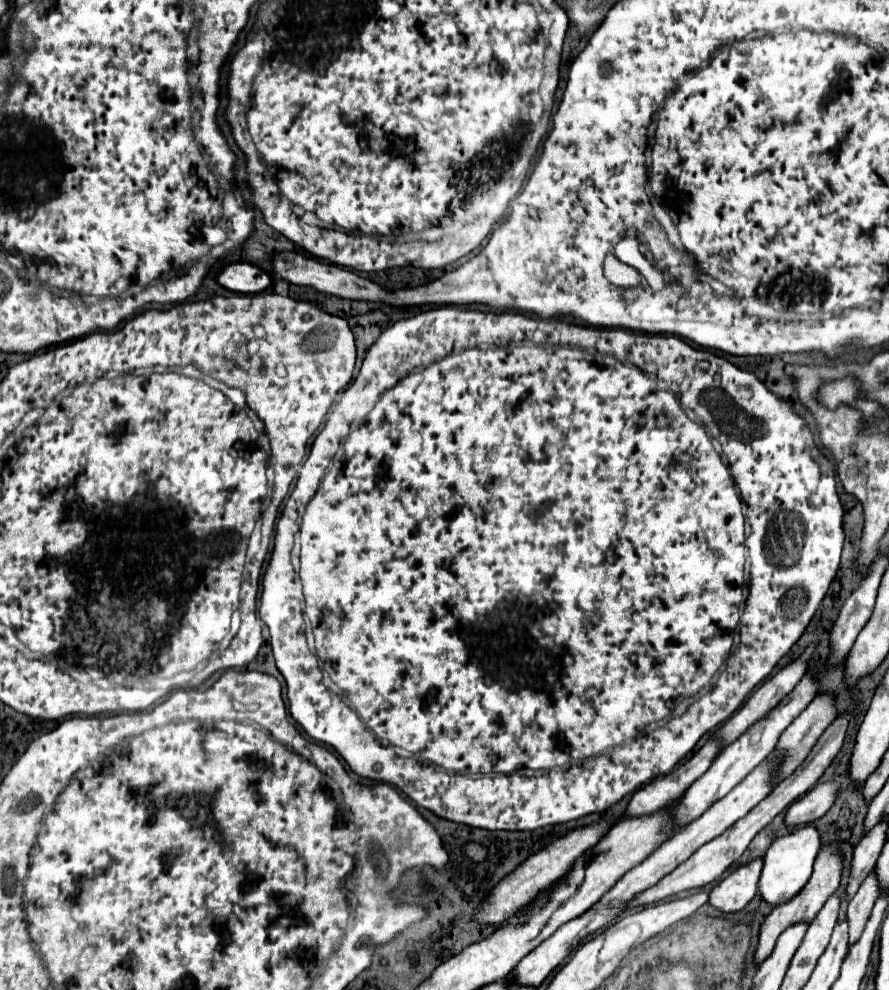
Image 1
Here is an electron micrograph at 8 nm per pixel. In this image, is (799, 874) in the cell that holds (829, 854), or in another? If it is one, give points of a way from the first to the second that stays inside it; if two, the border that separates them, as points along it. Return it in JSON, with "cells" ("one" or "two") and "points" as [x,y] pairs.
{"cells":"two","points":[[772,907],[787,903],[787,900],[790,900],[802,891],[803,886],[811,879],[813,866],[822,845]]}

